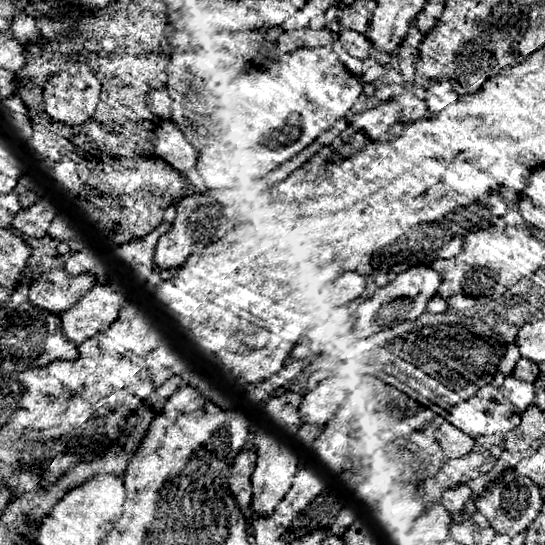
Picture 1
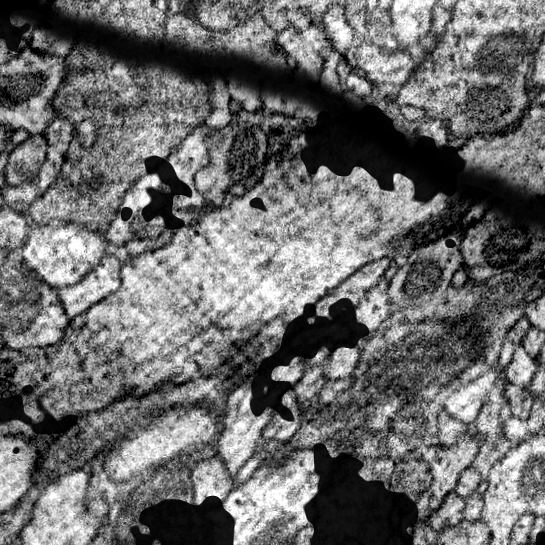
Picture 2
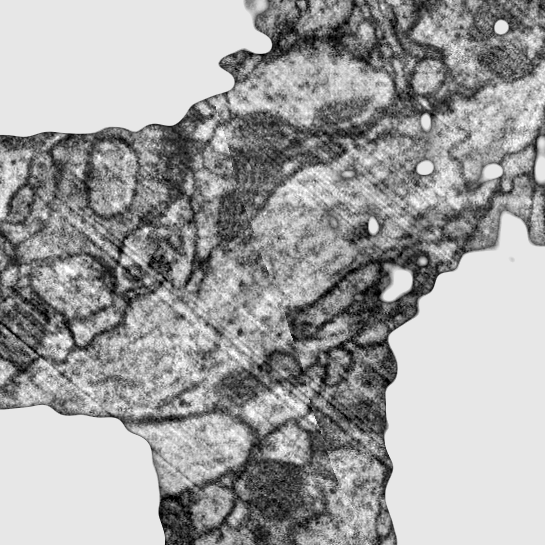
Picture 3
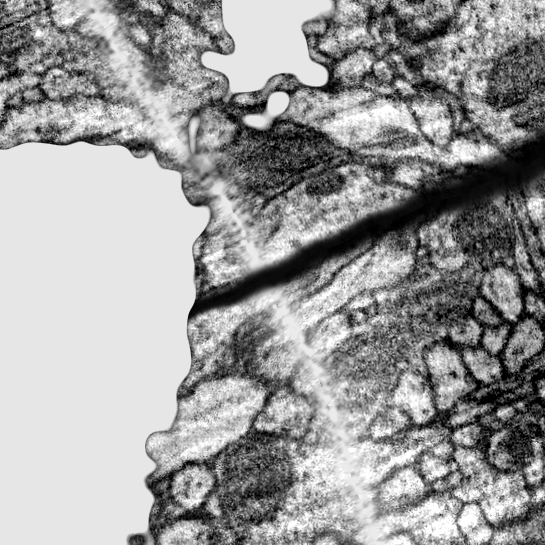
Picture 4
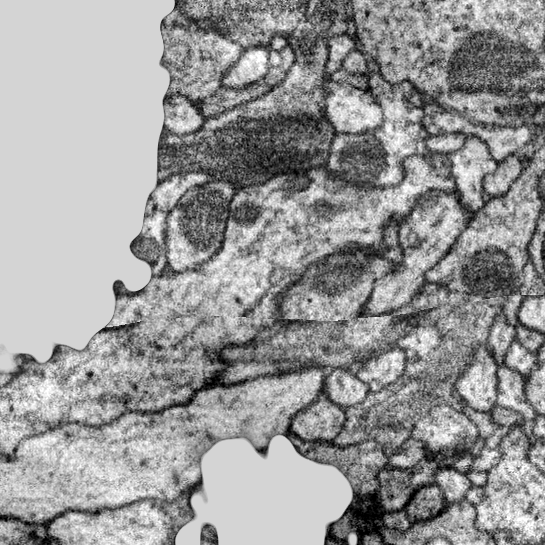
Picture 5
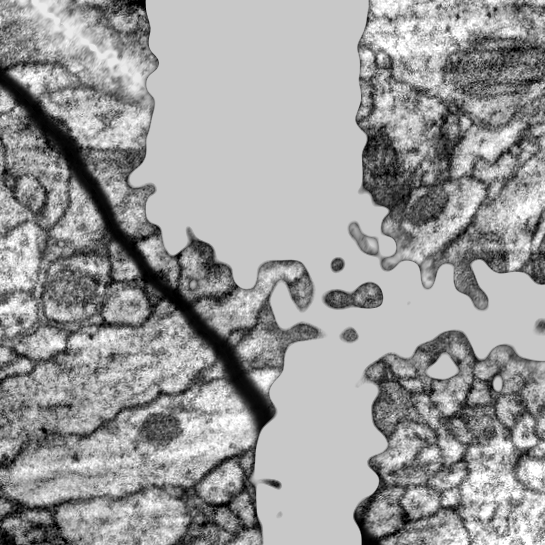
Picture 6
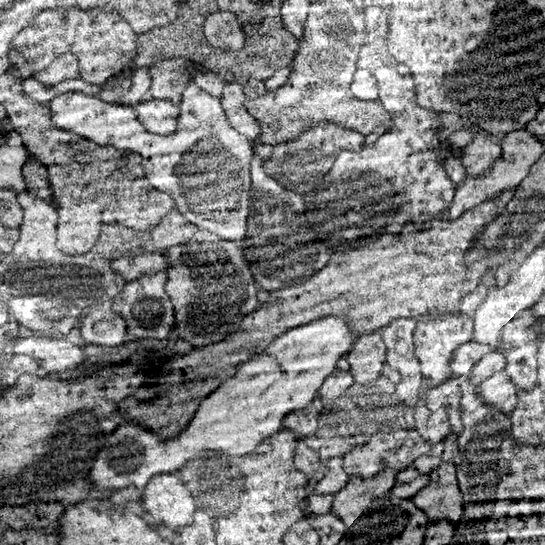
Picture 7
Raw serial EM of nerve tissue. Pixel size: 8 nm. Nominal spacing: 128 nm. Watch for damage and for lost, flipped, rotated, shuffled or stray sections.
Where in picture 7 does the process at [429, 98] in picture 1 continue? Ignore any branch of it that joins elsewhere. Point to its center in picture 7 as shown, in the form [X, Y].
[402, 180]

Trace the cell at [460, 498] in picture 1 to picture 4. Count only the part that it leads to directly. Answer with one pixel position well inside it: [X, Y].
[432, 468]

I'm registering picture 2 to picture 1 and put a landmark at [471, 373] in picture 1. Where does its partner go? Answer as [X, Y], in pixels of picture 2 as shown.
[485, 357]

